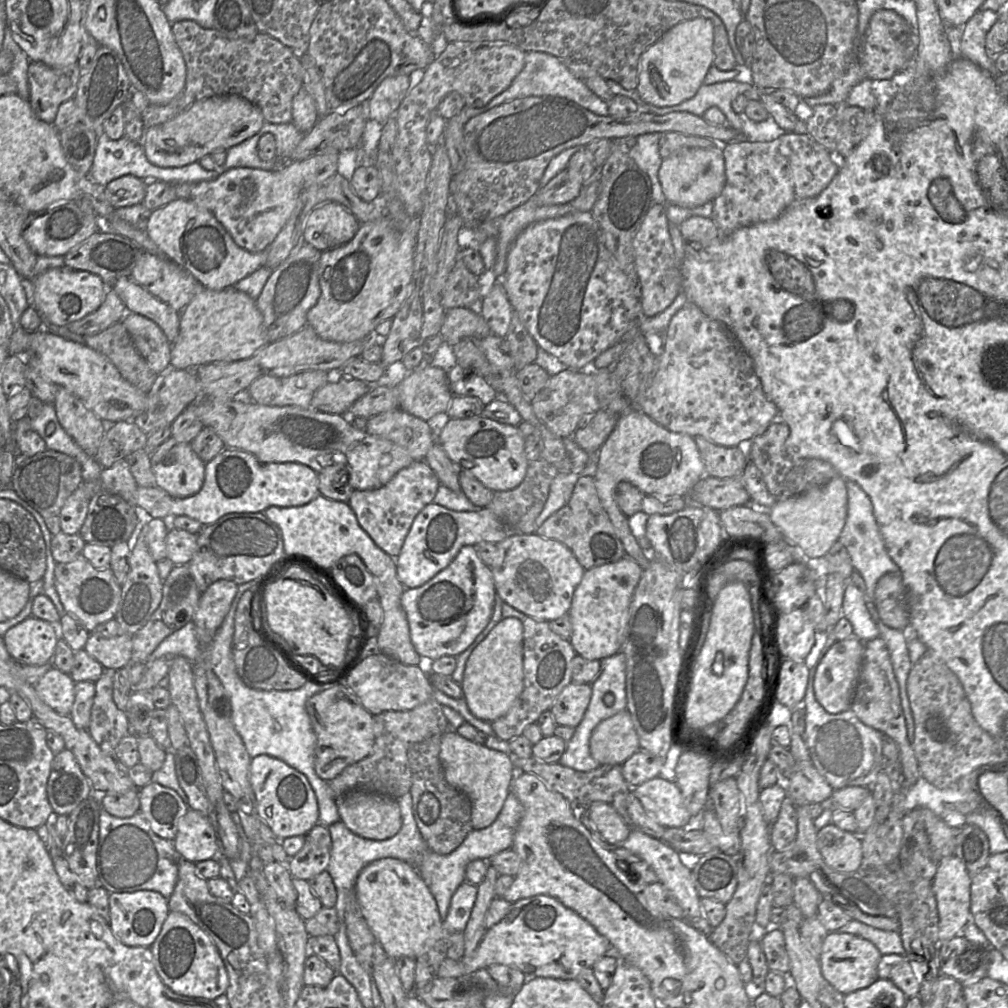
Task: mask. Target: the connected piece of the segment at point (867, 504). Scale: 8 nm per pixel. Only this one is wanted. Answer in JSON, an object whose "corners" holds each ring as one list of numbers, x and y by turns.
{"corners":[[845,480,845,485,847,490,847,515,838,541,847,549,853,569,862,576,865,582,864,593,866,599,874,601,877,581,887,573,899,573,899,568,886,549,869,497,854,481]]}

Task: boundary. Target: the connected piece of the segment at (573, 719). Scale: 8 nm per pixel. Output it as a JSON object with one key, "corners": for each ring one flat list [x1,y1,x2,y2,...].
{"corners":[[587,683,568,684,554,701,551,712,560,726,577,727,591,699,592,688]]}

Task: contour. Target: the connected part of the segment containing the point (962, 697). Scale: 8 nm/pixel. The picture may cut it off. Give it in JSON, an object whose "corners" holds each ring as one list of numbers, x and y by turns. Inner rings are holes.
{"corners":[[927,651,916,663,912,665,907,679,907,694,915,725,914,741,911,745,918,763,920,776,926,779,934,787,942,791,942,801,944,801,945,808,950,808,954,811,958,811,963,815,968,815,972,812,980,810,980,808,984,807,984,805,982,804,982,798,976,790,977,778,981,771,989,768,990,766,996,765,994,762,1000,760,1001,751,999,742,994,739,989,733,983,730,976,722,972,714,970,702,958,677,932,652]]}

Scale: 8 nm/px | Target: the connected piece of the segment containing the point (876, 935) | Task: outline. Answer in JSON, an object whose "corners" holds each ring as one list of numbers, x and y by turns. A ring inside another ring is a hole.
{"corners":[[852,919,834,932,854,934,867,939,877,947,882,955,905,954,900,932,898,931,880,930]]}

